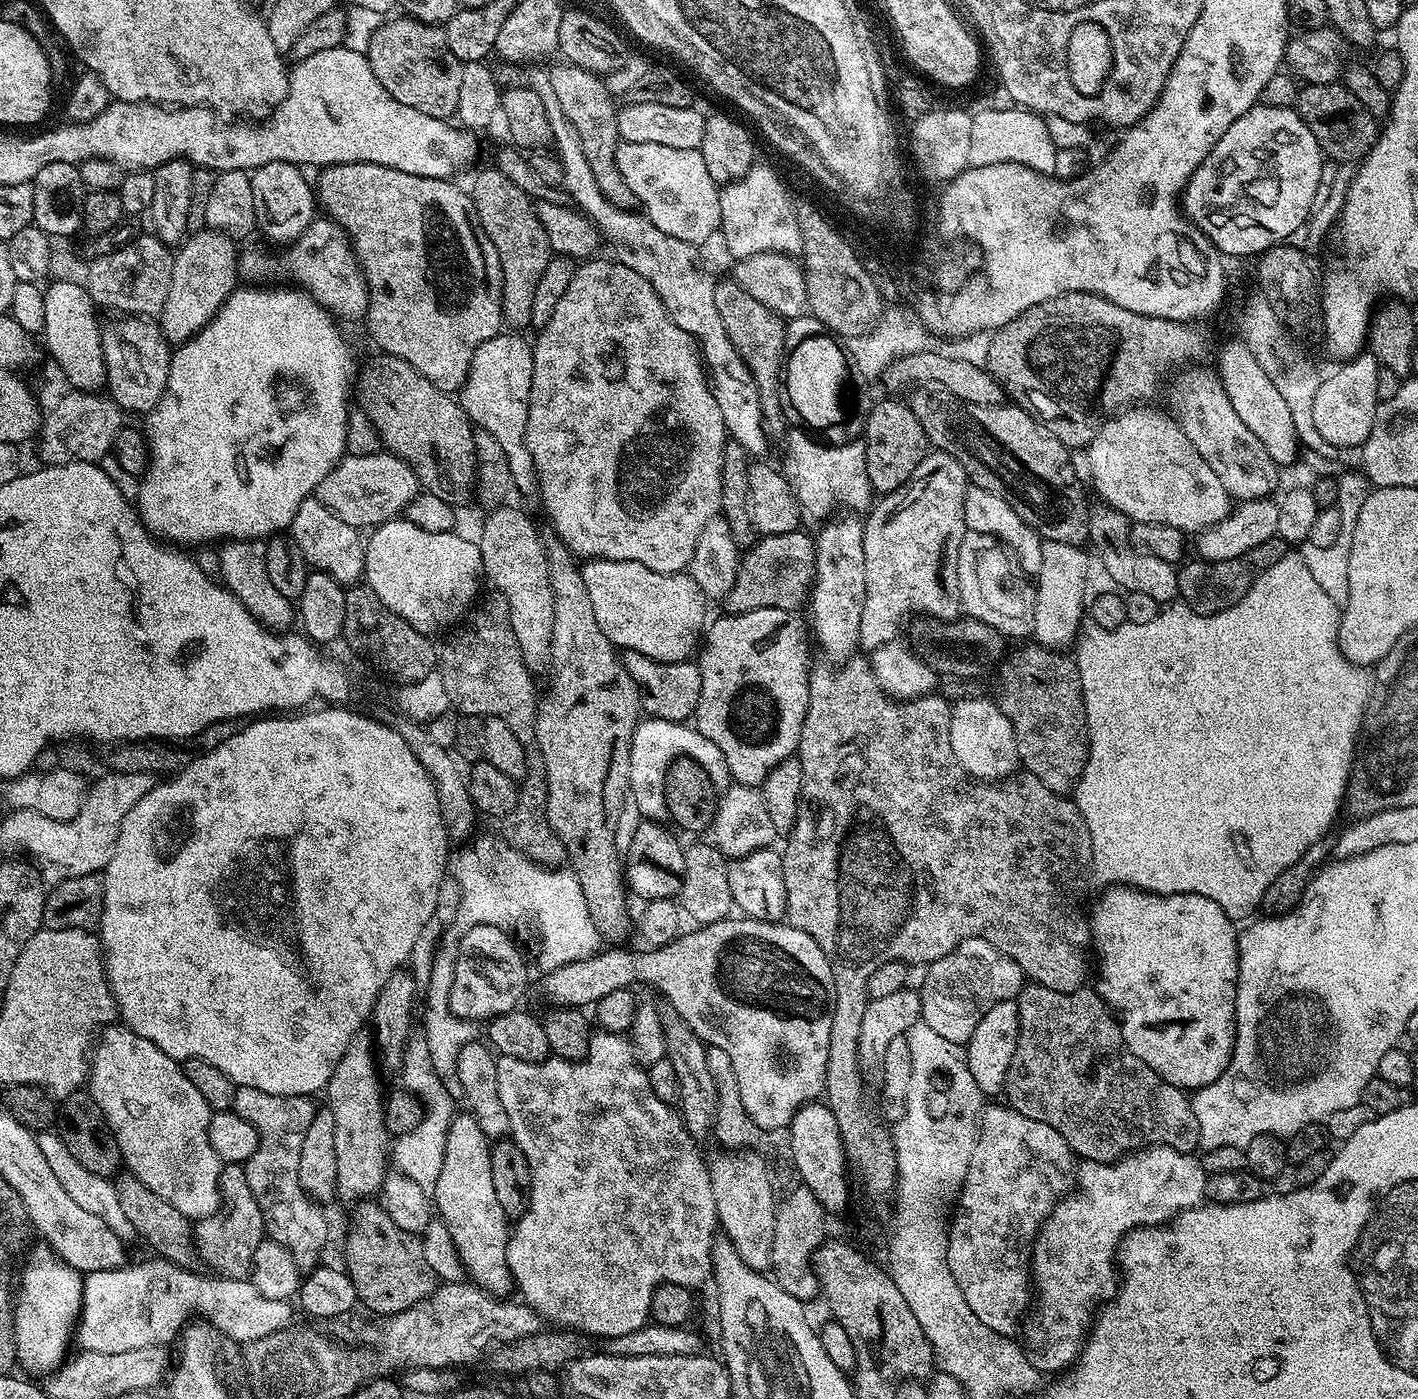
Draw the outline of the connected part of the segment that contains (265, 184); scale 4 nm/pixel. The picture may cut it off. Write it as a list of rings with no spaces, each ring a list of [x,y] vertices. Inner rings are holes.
[[[267,164],[255,169],[251,173],[252,189],[254,190],[254,210],[256,211],[256,223],[259,231],[264,231],[264,236],[268,240],[288,240],[295,242],[310,226],[312,220],[317,215],[318,204],[314,199],[314,188],[303,176],[301,169],[295,164]]]

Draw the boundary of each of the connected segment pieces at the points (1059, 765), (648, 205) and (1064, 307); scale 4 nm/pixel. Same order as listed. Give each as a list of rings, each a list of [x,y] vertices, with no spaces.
[[[1037,642],[1029,643],[1014,649],[1013,652],[1011,649],[1006,656],[1009,664],[999,665],[1001,668],[998,708],[1012,723],[1014,742],[1023,771],[1038,777],[1052,792],[1068,794],[1075,789],[1076,779],[1082,774],[1084,759],[1088,756],[1086,718],[1080,693],[1080,673],[1077,672],[1076,661],[1071,655],[1063,656],[1066,655],[1063,651],[1044,647]]]
[[[620,142],[616,145],[616,161],[626,186],[630,186],[635,194],[643,214],[658,230],[697,246],[703,245],[703,240],[710,239],[712,235],[717,235],[720,227],[720,188],[710,178],[699,148],[674,150],[672,146],[654,146],[650,142]]]
[[[1063,292],[1054,298],[1046,298],[1046,302],[1038,302],[1038,306],[1030,306],[1026,313],[1027,321],[1020,322],[1014,320],[1009,324],[1003,324],[991,335],[990,352],[986,363],[986,371],[994,377],[997,384],[1004,389],[1005,393],[1017,405],[1031,410],[1042,421],[1044,427],[1048,428],[1058,442],[1065,444],[1069,450],[1076,448],[1083,449],[1094,438],[1094,434],[1104,424],[1104,421],[1110,416],[1115,416],[1121,410],[1135,405],[1136,400],[1148,400],[1156,392],[1156,383],[1160,376],[1167,374],[1171,368],[1176,368],[1179,364],[1184,364],[1187,360],[1200,360],[1204,356],[1204,351],[1208,348],[1208,340],[1204,337],[1204,332],[1192,322],[1182,320],[1167,320],[1166,318],[1154,318],[1146,314],[1134,314],[1134,310],[1122,310],[1122,306],[1114,306],[1101,296],[1095,296],[1093,292]]]

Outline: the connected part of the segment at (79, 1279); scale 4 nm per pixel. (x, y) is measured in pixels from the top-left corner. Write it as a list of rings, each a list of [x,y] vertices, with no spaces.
[[[33,1247],[27,1257],[22,1280],[18,1282],[18,1297],[14,1302],[12,1329],[16,1335],[16,1358],[25,1373],[41,1368],[47,1374],[64,1363],[68,1352],[68,1340],[73,1339],[74,1325],[80,1319],[80,1307],[84,1297],[84,1276],[74,1266],[60,1259],[51,1248]]]

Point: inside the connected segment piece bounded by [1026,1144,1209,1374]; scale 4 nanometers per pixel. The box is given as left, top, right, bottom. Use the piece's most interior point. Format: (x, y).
(1077, 1247)

